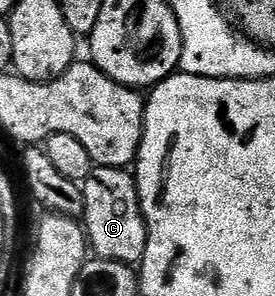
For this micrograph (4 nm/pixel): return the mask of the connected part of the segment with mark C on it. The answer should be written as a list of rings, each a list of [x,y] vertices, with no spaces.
[[[95,166],[81,184],[83,194],[83,227],[88,247],[98,260],[110,260],[130,266],[140,265],[149,228],[141,213],[137,178],[129,168]]]

